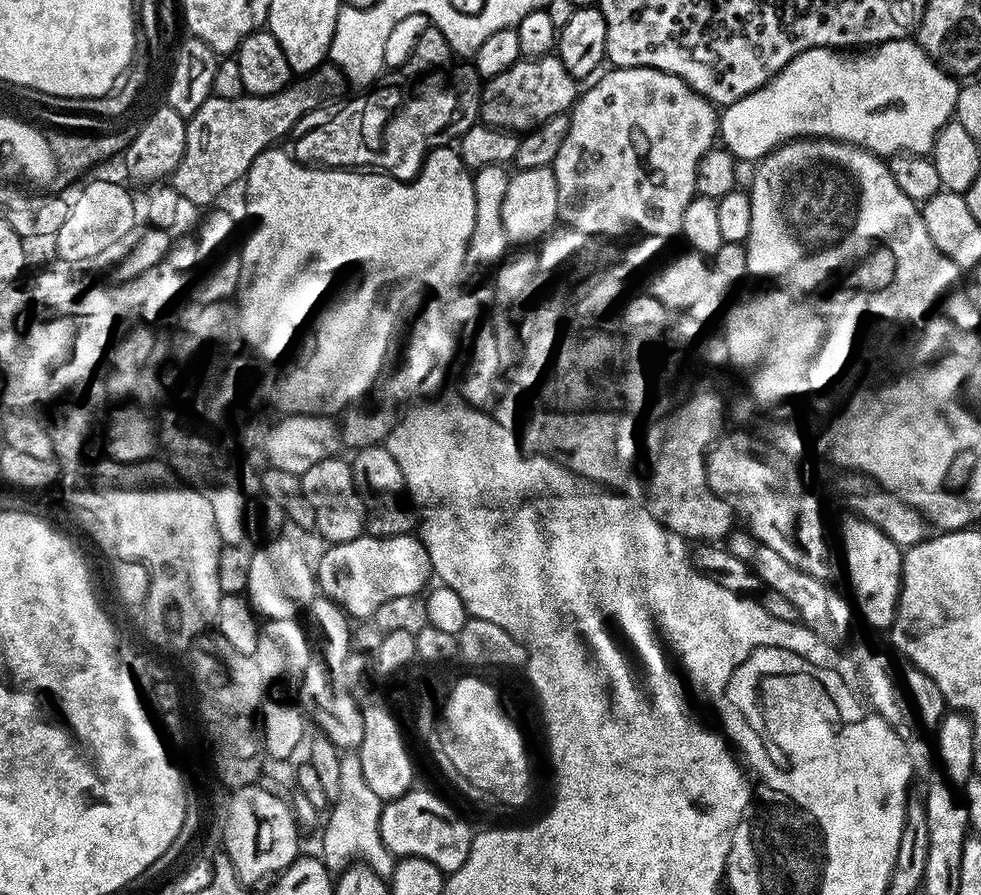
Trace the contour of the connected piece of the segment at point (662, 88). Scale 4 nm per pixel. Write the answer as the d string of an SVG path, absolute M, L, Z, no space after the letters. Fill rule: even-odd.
M612 68L597 84L589 83L588 89L579 93L578 99L570 109L566 138L562 138L562 147L558 149L558 158L552 163L554 182L558 190L558 220L563 227L573 228L587 236L597 238L620 238L627 232L637 228L644 236L680 236L682 230L682 214L686 214L686 206L690 206L693 196L697 195L696 174L697 166L709 150L717 143L718 137L718 108L711 104L702 94L695 92L682 78L674 74L666 74L653 68Z

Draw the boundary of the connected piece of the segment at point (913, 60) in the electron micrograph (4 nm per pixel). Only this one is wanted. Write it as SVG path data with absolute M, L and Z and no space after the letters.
M912 38L891 40L867 50L811 48L791 60L772 79L771 87L784 88L785 141L801 138L842 140L881 158L931 153L938 130L953 119L956 99L961 90L957 77L949 76L938 67Z

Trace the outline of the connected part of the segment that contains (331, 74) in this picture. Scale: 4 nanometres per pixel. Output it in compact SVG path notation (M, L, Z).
M325 62L312 72L305 72L299 78L293 79L278 94L269 96L243 95L238 98L218 98L209 96L202 106L192 116L187 117L186 142L182 162L172 171L170 187L177 197L180 196L188 204L212 204L235 180L243 181L248 175L250 166L258 154L262 154L268 148L273 147L283 138L287 132L291 133L296 127L298 118L302 114L310 114L310 110L318 110L318 106L339 101L339 96L344 91L349 91L350 85L342 70L338 70L335 64Z

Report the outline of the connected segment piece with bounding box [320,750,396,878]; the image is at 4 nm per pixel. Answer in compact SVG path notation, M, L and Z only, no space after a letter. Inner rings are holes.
M354 750L345 751L340 758L341 789L338 798L332 802L324 822L322 832L321 857L330 872L343 871L348 861L359 858L372 869L377 876L391 877L396 858L388 852L381 841L380 818L384 802L378 794L370 789L362 771L359 753Z

